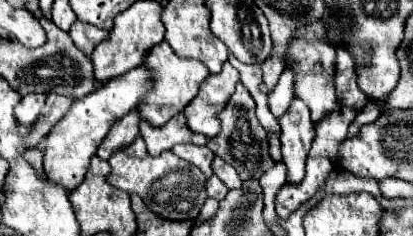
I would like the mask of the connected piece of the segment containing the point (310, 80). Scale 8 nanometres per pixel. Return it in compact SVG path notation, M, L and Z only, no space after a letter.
M315 21L313 25L299 29L297 37L293 37L293 43L289 45L289 65L297 69L297 97L303 99L311 109L313 122L319 121L338 106L335 97L335 51L331 45L327 45L321 25L323 21Z

